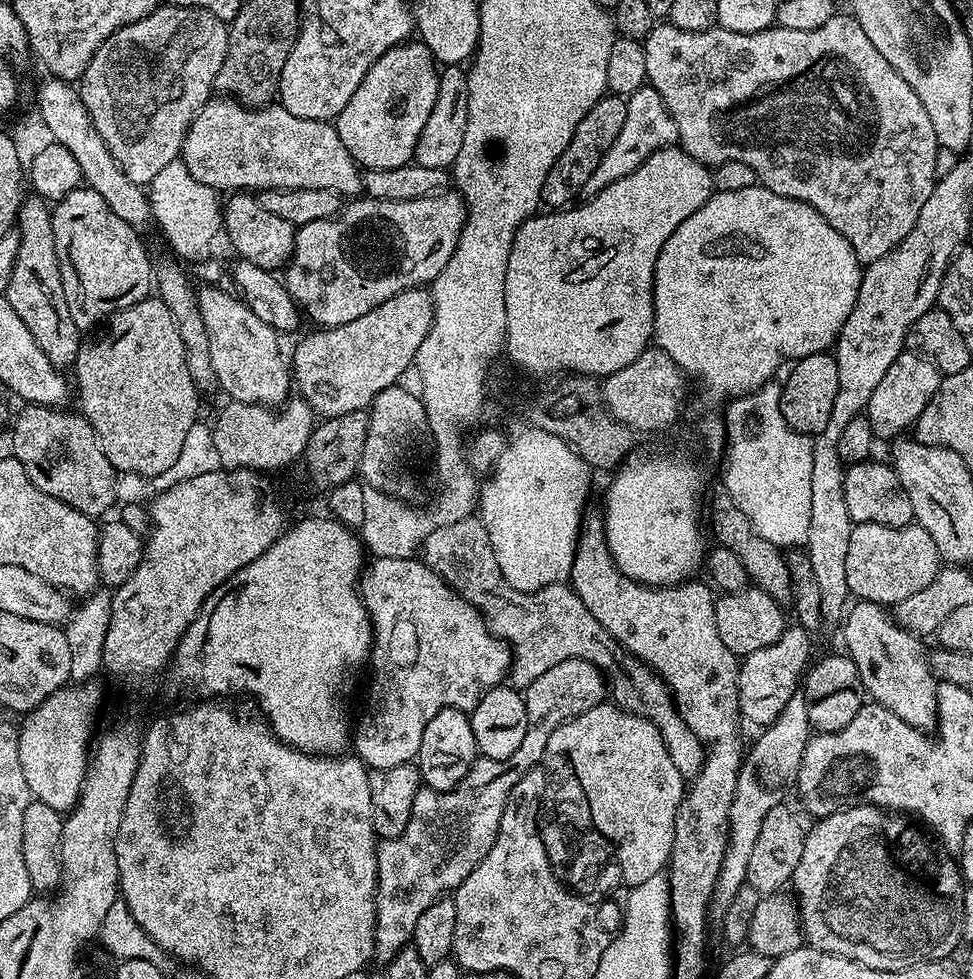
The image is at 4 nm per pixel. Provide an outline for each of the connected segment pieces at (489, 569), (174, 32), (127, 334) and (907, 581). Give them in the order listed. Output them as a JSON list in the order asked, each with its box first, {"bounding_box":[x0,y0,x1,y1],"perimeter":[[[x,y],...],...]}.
[{"bounding_box":[422,514,706,782],"perimeter":[[[476,514],[462,518],[462,522],[444,524],[434,529],[424,539],[422,560],[430,571],[447,580],[463,600],[469,600],[480,609],[488,628],[498,639],[508,643],[512,650],[511,687],[517,690],[528,688],[538,674],[550,670],[550,666],[558,666],[558,662],[567,660],[569,656],[590,662],[610,681],[611,699],[619,707],[644,716],[658,726],[666,748],[670,750],[670,758],[674,766],[678,766],[678,774],[682,774],[688,782],[696,779],[704,766],[706,748],[680,717],[676,701],[664,685],[664,680],[625,650],[608,633],[606,626],[602,626],[602,622],[598,622],[598,618],[582,606],[582,598],[578,598],[576,591],[567,583],[548,585],[537,592],[512,589],[504,581],[491,540],[487,537],[486,526]]]},{"bounding_box":[78,2,229,186],"perimeter":[[[168,2],[165,3],[165,8],[164,5],[157,6],[146,18],[142,18],[133,24],[122,26],[114,34],[110,34],[110,38],[106,38],[106,42],[102,42],[102,46],[98,46],[94,58],[90,58],[83,76],[78,81],[78,91],[98,134],[102,138],[102,142],[106,144],[110,154],[126,174],[126,178],[130,178],[130,182],[141,186],[151,185],[152,180],[158,178],[158,174],[165,166],[170,166],[170,162],[178,159],[180,147],[184,145],[184,136],[188,133],[189,126],[213,95],[216,79],[218,78],[218,70],[222,70],[222,62],[228,53],[228,29],[229,25],[225,21],[214,18],[214,14],[210,14],[206,10],[179,8]]]},{"bounding_box":[74,298,202,476],"perimeter":[[[149,298],[115,312],[103,328],[104,333],[93,344],[81,343],[76,355],[74,371],[80,383],[79,411],[96,432],[100,449],[106,458],[110,458],[117,473],[160,476],[179,462],[188,444],[188,435],[196,424],[196,411],[202,400],[186,366],[186,350],[182,346],[182,338],[178,338],[178,326],[174,326],[174,318],[170,316],[170,310],[166,310],[166,302]]]},{"bounding_box":[846,522,942,606],"perimeter":[[[915,522],[906,526],[857,524],[850,534],[846,553],[846,582],[849,593],[857,601],[869,600],[871,604],[895,606],[910,594],[926,590],[939,574],[942,561],[934,538],[926,534],[922,525]]]}]

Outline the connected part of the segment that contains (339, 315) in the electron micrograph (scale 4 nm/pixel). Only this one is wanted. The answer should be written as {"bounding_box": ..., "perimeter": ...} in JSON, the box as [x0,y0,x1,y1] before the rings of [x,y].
{"bounding_box":[283,190,467,328],"perimeter":[[[444,190],[404,203],[371,198],[353,199],[328,220],[306,222],[296,228],[296,245],[291,260],[283,269],[283,284],[305,315],[312,316],[316,323],[313,325],[337,328],[346,322],[354,322],[354,318],[370,314],[374,306],[394,298],[408,288],[431,285],[438,274],[442,274],[442,266],[450,262],[467,218],[464,197],[456,190]]]}

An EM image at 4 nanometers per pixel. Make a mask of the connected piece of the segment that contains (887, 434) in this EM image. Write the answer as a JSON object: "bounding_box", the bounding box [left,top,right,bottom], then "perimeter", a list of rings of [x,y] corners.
{"bounding_box":[866,350,941,441],"perimeter":[[[903,350],[898,354],[883,375],[882,382],[878,383],[870,395],[866,407],[866,415],[876,437],[881,441],[888,440],[891,436],[899,437],[903,428],[911,429],[922,410],[926,410],[930,398],[934,398],[941,379],[941,372],[917,352]]]}

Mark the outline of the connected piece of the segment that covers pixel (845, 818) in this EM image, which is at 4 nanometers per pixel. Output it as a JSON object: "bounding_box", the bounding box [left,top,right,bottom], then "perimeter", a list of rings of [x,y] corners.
{"bounding_box":[790,804,904,956],"perimeter":[[[855,804],[852,808],[842,808],[828,816],[819,817],[813,823],[816,825],[807,829],[802,858],[798,858],[798,866],[790,884],[791,887],[796,887],[794,896],[799,905],[802,932],[811,947],[840,956],[840,940],[828,940],[828,928],[824,928],[824,920],[820,920],[820,912],[816,912],[816,908],[820,908],[820,892],[824,892],[824,876],[828,876],[828,868],[832,868],[832,860],[836,860],[836,852],[840,852],[840,848],[844,848],[844,844],[848,844],[856,832],[868,832],[868,836],[880,836],[880,840],[884,840],[880,824],[884,824],[888,832],[900,832],[900,828],[904,828],[904,819],[903,815],[877,808],[875,804]]]}

